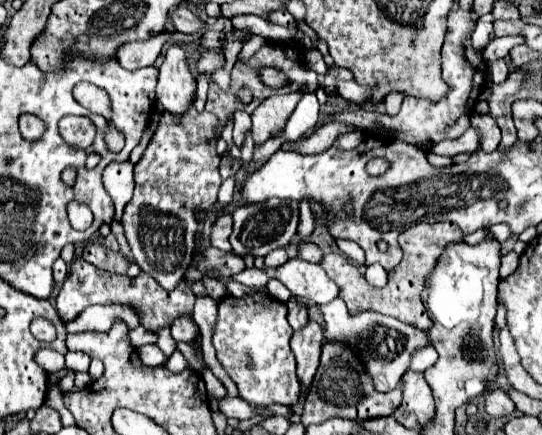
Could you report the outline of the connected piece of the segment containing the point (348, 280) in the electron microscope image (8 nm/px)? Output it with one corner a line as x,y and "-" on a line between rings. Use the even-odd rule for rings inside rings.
444,221
444,223
420,223
420,225
408,227
400,235
400,247
404,251
404,259
400,261
400,265
396,265
392,271
388,271
388,283
384,289
372,287
364,279
360,269
342,255
328,253
328,255
324,255
320,265
326,271
326,275
338,285
340,299
346,303
350,314
372,309
372,311
384,313
384,315
406,321
406,323
420,329
428,330
432,327
432,321
430,321
430,317
428,317
428,313
420,301
420,293
424,289
424,277
432,271
432,265
436,265
442,249
448,243
458,243
458,241
462,241
462,231
458,229
458,225
452,225
448,221

